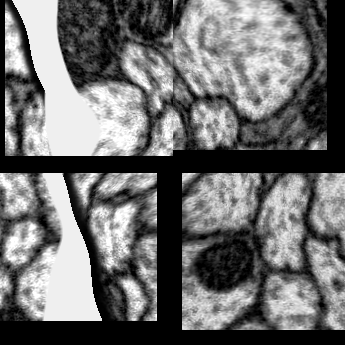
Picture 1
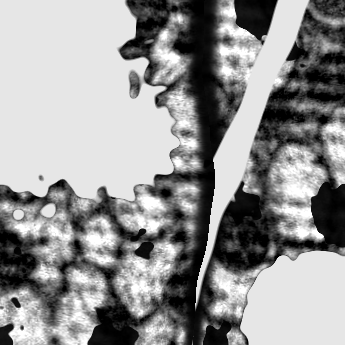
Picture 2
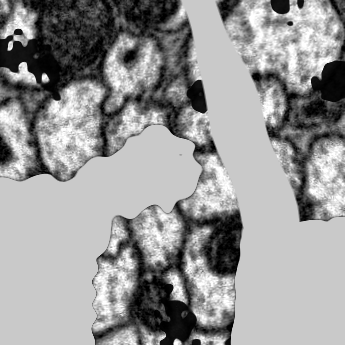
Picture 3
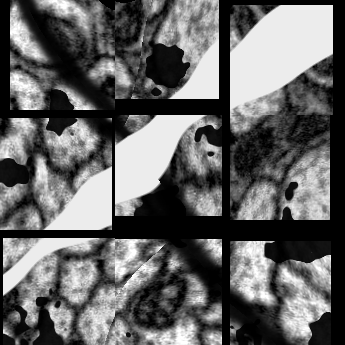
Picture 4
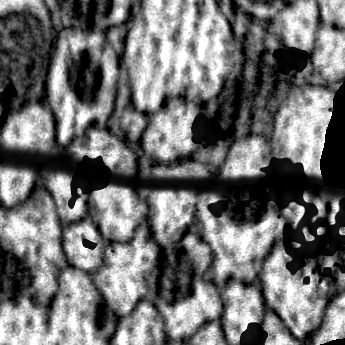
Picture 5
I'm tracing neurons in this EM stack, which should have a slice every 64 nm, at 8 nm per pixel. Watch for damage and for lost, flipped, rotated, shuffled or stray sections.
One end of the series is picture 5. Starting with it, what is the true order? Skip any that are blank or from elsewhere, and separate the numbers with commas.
5, 4, 2, 3, 1

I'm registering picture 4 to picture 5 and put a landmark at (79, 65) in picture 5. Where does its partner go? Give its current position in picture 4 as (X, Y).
(114, 80)

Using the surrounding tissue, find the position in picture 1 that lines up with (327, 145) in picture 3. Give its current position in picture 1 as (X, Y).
(289, 178)

